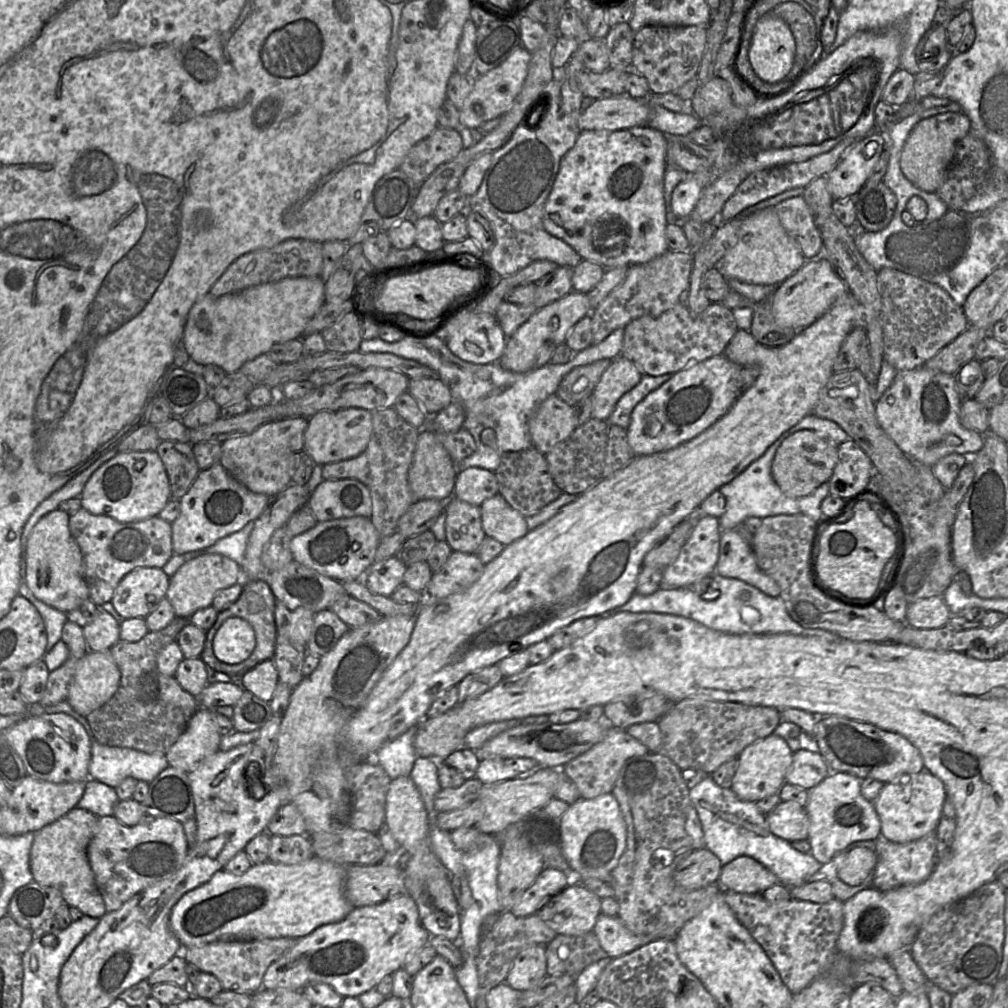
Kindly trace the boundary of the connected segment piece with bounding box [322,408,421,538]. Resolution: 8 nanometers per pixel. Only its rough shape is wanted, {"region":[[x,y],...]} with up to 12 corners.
{"region":[[395,408],[373,410],[360,455],[323,465],[357,479],[370,520],[394,533],[415,502],[408,472],[421,429]]}

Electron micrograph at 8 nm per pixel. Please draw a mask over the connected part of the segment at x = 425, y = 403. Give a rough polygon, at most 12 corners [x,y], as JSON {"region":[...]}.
{"region":[[440,378],[410,379],[408,392],[429,417],[454,401]]}

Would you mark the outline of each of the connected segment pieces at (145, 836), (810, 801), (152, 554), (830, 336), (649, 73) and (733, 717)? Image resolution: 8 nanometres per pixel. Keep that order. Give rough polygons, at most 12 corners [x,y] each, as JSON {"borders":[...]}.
{"borders":[[[98,819],[87,856],[106,912],[173,876],[183,824]],[[839,772],[807,790],[811,855],[829,862],[881,833],[860,778]],[[81,508],[70,531],[90,598],[111,602],[139,567],[173,556],[161,517],[122,523]],[[848,291],[695,438],[424,595],[348,722],[360,760],[471,672],[635,593],[653,544],[811,412]],[[648,25],[632,68],[651,94],[697,76],[707,28]],[[690,697],[658,726],[681,771],[710,775],[772,734],[772,707]]]}

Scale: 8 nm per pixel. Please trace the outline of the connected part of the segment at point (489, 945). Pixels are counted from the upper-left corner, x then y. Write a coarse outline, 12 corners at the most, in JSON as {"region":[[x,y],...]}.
{"region":[[501,912],[477,951],[480,985],[505,983],[520,951],[557,933],[536,914]]}

